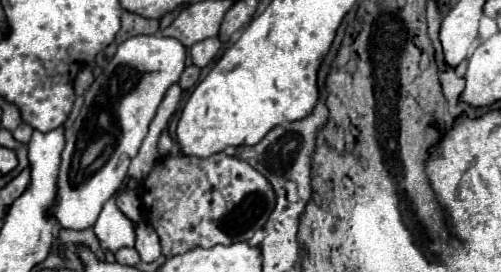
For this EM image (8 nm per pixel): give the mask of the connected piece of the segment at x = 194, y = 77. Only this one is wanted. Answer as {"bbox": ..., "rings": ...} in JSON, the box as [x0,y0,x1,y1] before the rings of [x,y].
{"bbox":[178,65,200,89],"rings":[[[192,65],[192,67],[184,69],[184,73],[182,73],[182,77],[180,77],[178,83],[180,83],[184,89],[188,89],[188,87],[192,87],[192,85],[198,81],[198,75],[200,75],[200,69],[198,69],[196,65]]]}

